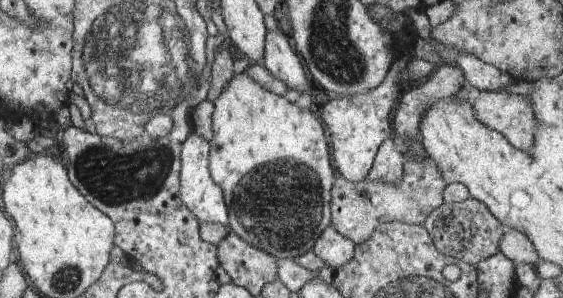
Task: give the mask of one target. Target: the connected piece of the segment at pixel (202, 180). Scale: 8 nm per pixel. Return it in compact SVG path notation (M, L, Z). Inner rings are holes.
M193 132L182 148L182 171L180 172L181 196L184 203L203 221L221 223L229 228L229 207L224 197L224 190L213 178L210 171L210 156L212 144L201 135Z

